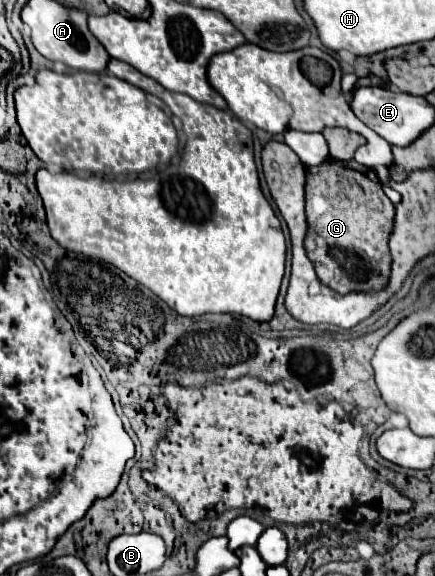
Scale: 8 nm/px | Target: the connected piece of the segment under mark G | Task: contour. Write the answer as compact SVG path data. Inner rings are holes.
M332 161L318 167L308 167L306 177L306 217L308 217L308 235L306 235L306 251L316 267L318 279L334 289L340 295L352 291L382 291L390 279L390 251L388 251L388 237L394 229L394 205L384 195L382 183L376 177L374 169L362 167L354 161Z

